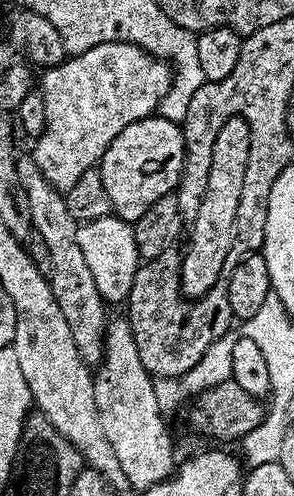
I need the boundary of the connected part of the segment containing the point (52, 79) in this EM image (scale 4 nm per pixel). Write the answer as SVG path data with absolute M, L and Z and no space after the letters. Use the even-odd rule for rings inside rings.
M113 41L100 43L83 53L67 56L58 66L47 68L40 77L40 91L44 95L46 126L33 142L32 156L52 187L65 191L84 175L84 171L95 168L101 162L104 151L132 123L151 116L170 90L172 69L161 57L154 57L139 45Z

